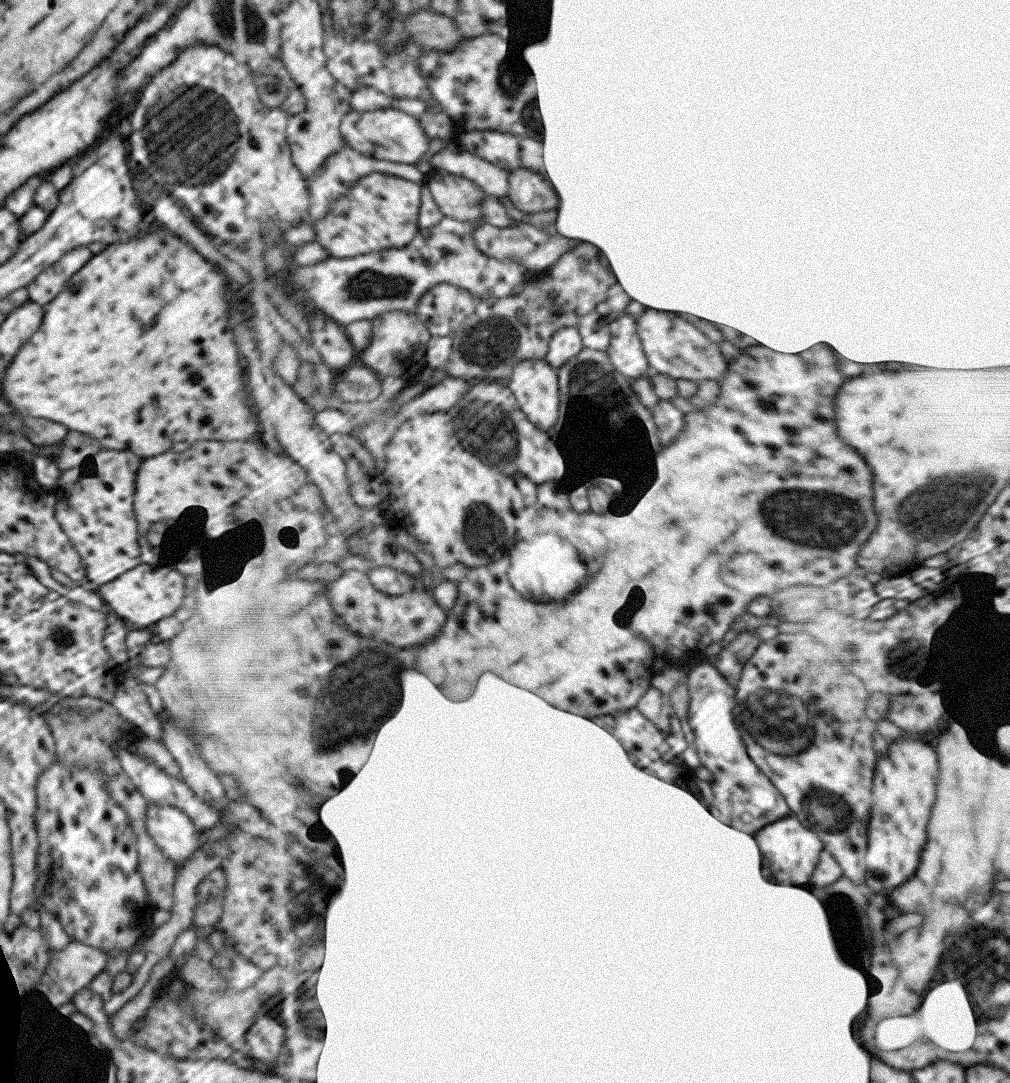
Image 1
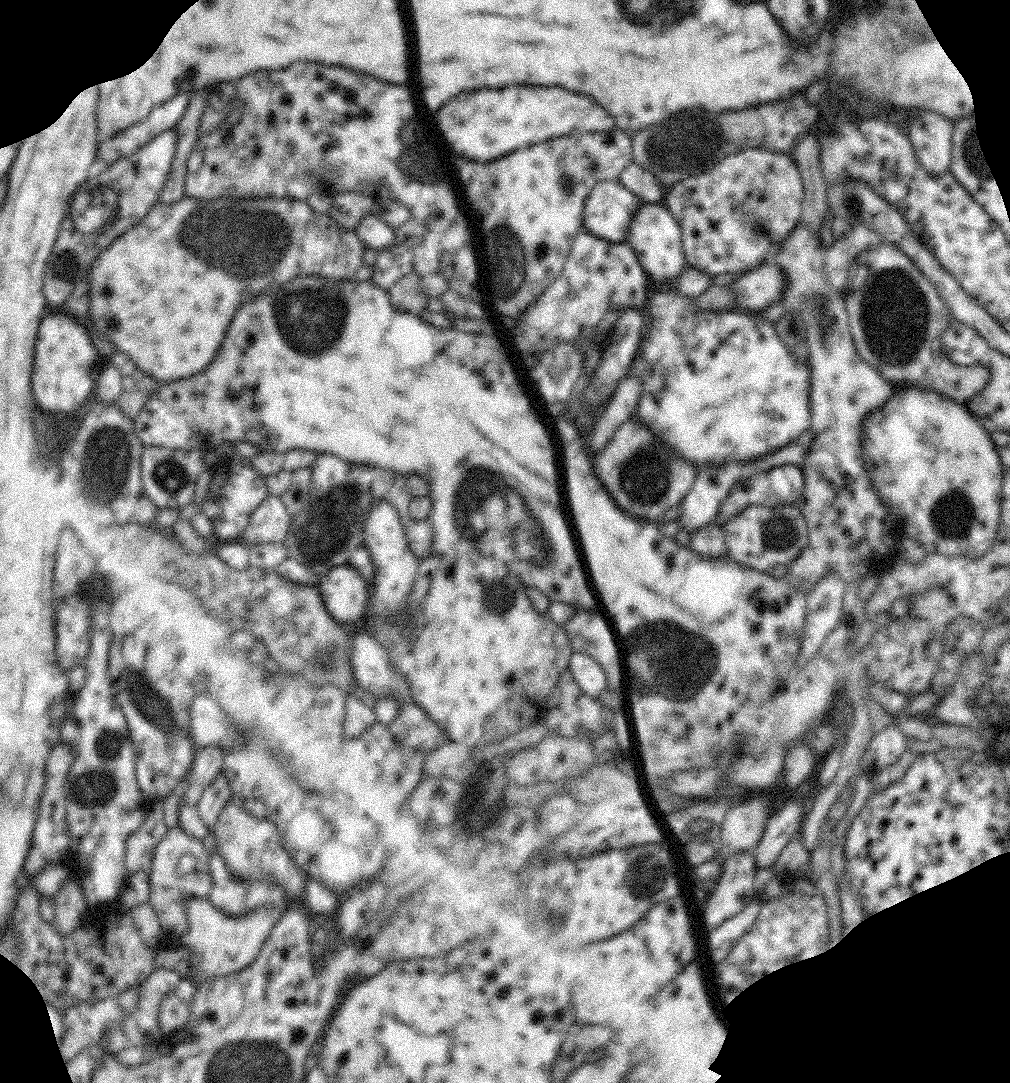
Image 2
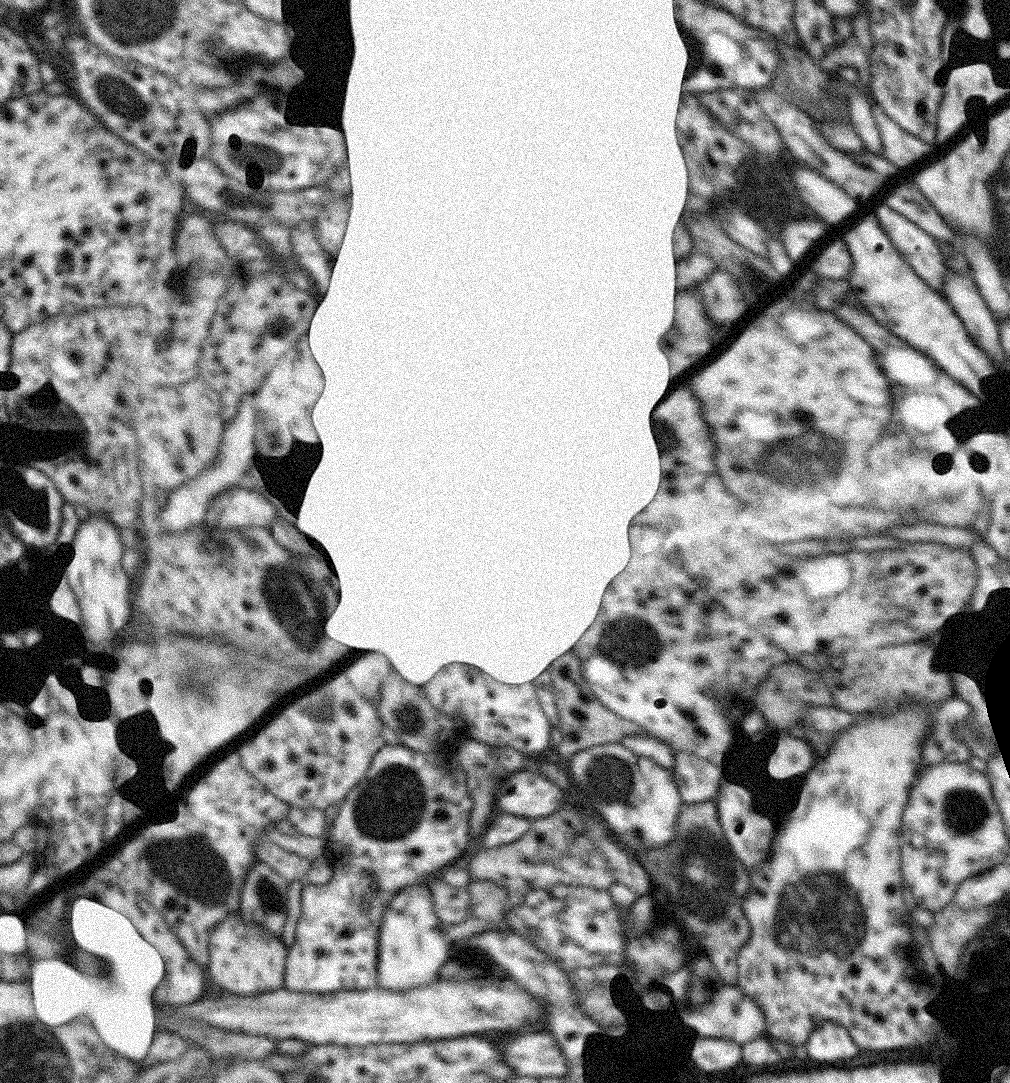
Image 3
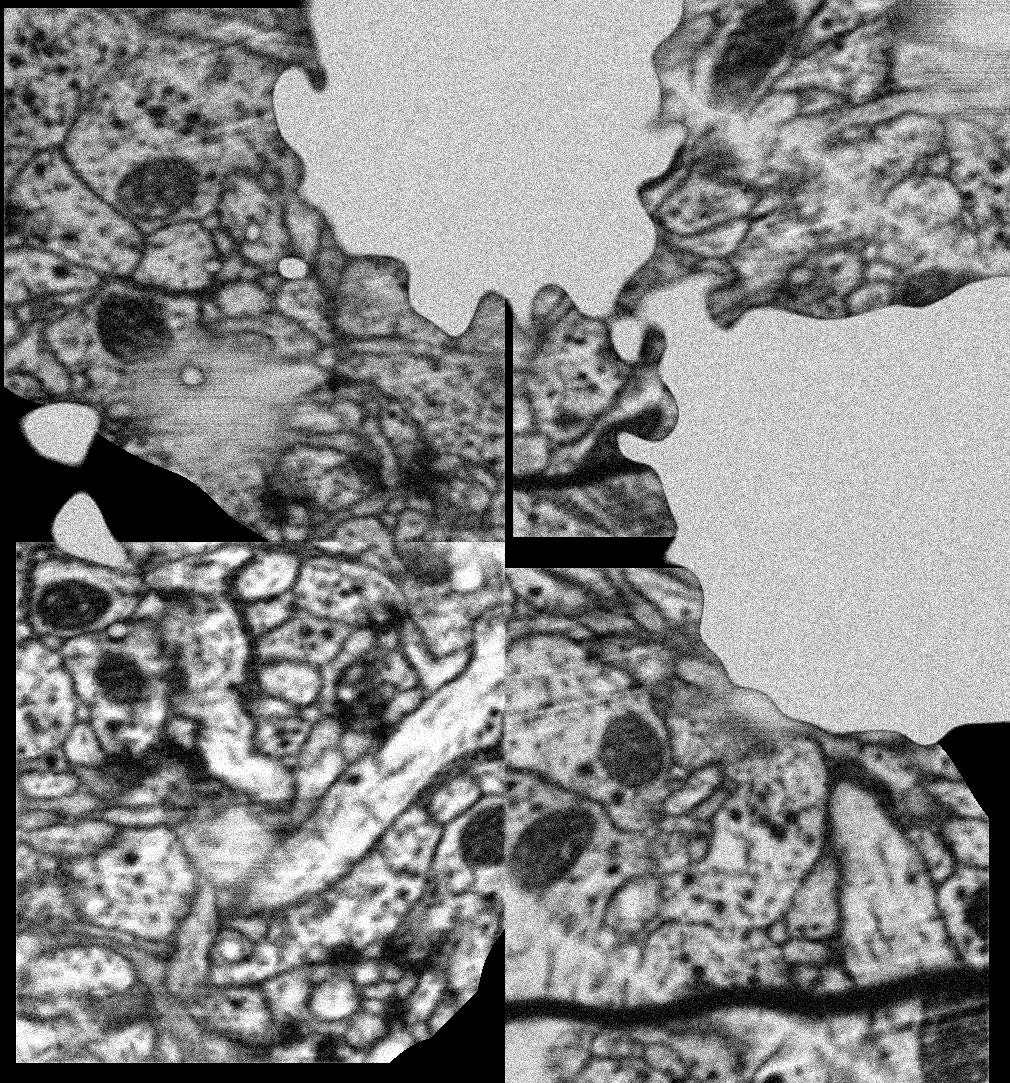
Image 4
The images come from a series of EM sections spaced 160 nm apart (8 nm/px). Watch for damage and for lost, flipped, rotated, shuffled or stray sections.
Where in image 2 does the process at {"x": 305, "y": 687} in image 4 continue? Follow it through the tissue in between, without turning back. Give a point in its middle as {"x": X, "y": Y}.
{"x": 761, "y": 286}

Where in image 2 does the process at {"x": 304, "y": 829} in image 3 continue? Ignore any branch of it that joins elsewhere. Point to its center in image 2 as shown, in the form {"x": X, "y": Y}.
{"x": 782, "y": 483}

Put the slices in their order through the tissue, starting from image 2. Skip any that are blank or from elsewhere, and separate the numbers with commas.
2, 1, 4, 3

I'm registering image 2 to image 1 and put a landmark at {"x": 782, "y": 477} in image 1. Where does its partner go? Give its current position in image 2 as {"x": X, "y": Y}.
{"x": 293, "y": 373}

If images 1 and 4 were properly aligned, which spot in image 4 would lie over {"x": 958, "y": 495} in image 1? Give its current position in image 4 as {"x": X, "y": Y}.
{"x": 625, "y": 718}

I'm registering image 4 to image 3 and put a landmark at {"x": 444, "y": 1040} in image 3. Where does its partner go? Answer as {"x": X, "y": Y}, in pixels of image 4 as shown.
{"x": 366, "y": 853}

